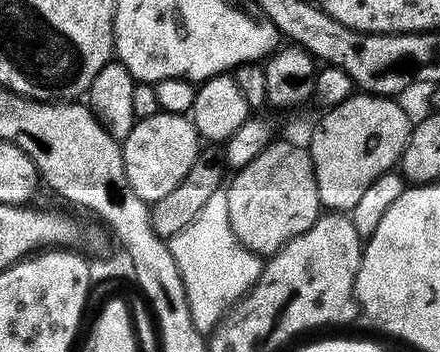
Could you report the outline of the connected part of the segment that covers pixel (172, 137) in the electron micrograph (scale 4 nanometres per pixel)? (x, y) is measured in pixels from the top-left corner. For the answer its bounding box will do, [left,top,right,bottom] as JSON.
[121,112,199,204]

